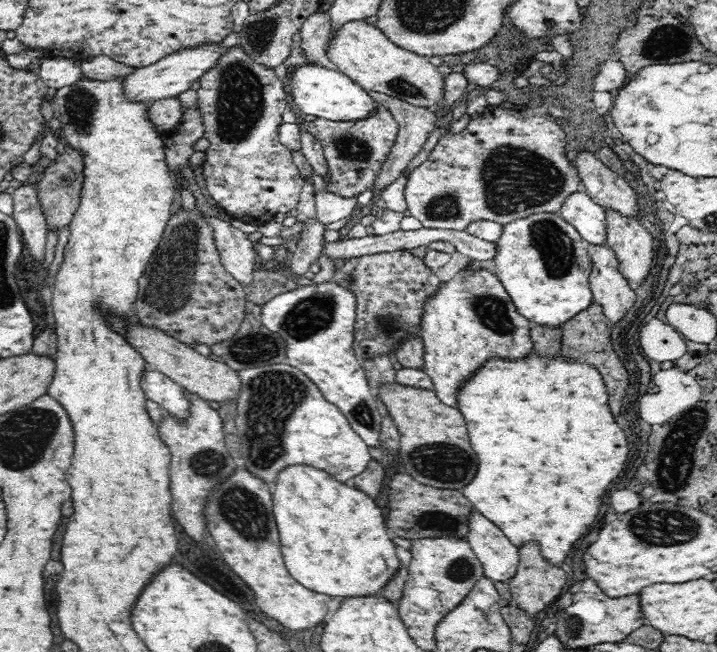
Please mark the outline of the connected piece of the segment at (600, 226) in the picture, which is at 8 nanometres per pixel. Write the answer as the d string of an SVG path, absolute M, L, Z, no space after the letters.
M580 189L566 198L560 216L572 223L586 244L604 243L607 237L605 208Z

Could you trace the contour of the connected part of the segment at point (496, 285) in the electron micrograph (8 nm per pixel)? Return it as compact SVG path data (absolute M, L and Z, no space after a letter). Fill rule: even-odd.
M474 261L474 263L477 265L477 268L479 268L478 270L472 271L472 269L466 269L466 267L464 267L456 273L451 280L438 285L436 294L432 294L432 296L430 296L430 298L426 301L426 304L424 304L424 316L422 316L422 320L420 322L421 332L419 336L422 338L425 348L423 372L426 372L428 377L432 379L432 382L434 383L433 390L440 401L452 407L457 406L457 390L464 384L464 381L472 378L472 376L477 373L476 370L480 370L484 364L488 362L488 359L502 356L502 358L518 358L518 360L520 360L520 358L524 358L526 354L530 354L533 350L531 338L532 323L519 315L514 302L505 290L504 285L502 285L502 281L500 281L500 279L498 279L498 277L492 272L488 271L486 268L483 268L480 261Z

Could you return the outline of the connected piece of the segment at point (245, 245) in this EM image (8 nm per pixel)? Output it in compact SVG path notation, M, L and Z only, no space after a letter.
M204 213L201 215L211 226L213 239L221 256L220 262L245 287L251 281L255 266L259 262L257 252L254 250L255 242L249 240L247 233L235 228L230 222Z

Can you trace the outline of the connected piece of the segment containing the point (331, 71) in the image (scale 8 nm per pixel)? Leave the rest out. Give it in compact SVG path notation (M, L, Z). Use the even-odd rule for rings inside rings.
M305 62L303 66L298 66L298 70L294 70L290 87L293 104L308 119L317 117L329 121L359 121L374 114L379 106L371 92L364 90L327 62L322 65Z

